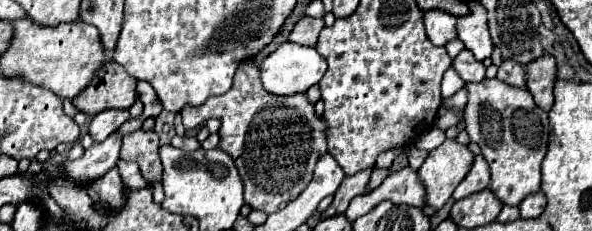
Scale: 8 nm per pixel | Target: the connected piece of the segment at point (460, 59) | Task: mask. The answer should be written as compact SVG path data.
M461 50L453 58L453 68L465 82L481 82L485 78L483 62L477 62L469 50Z

